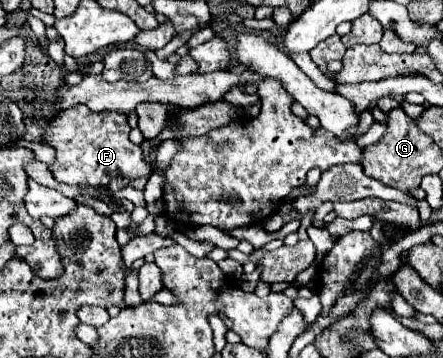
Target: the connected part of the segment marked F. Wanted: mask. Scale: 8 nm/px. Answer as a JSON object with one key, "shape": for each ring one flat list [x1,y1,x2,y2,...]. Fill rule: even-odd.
{"shape":[[83,104,61,111,59,115,55,115,55,119,49,123,49,127,45,131,45,141,51,147,55,147,55,151,57,151,57,161,51,167,53,177,57,181,61,181,65,185,73,185,73,187,101,187,101,185,107,187,111,183,111,179,117,179,117,177,125,177,125,179,149,177,151,167,143,161,141,147,129,141,129,131,131,131,131,127,127,123,127,115,119,115,117,111,93,113]]}

